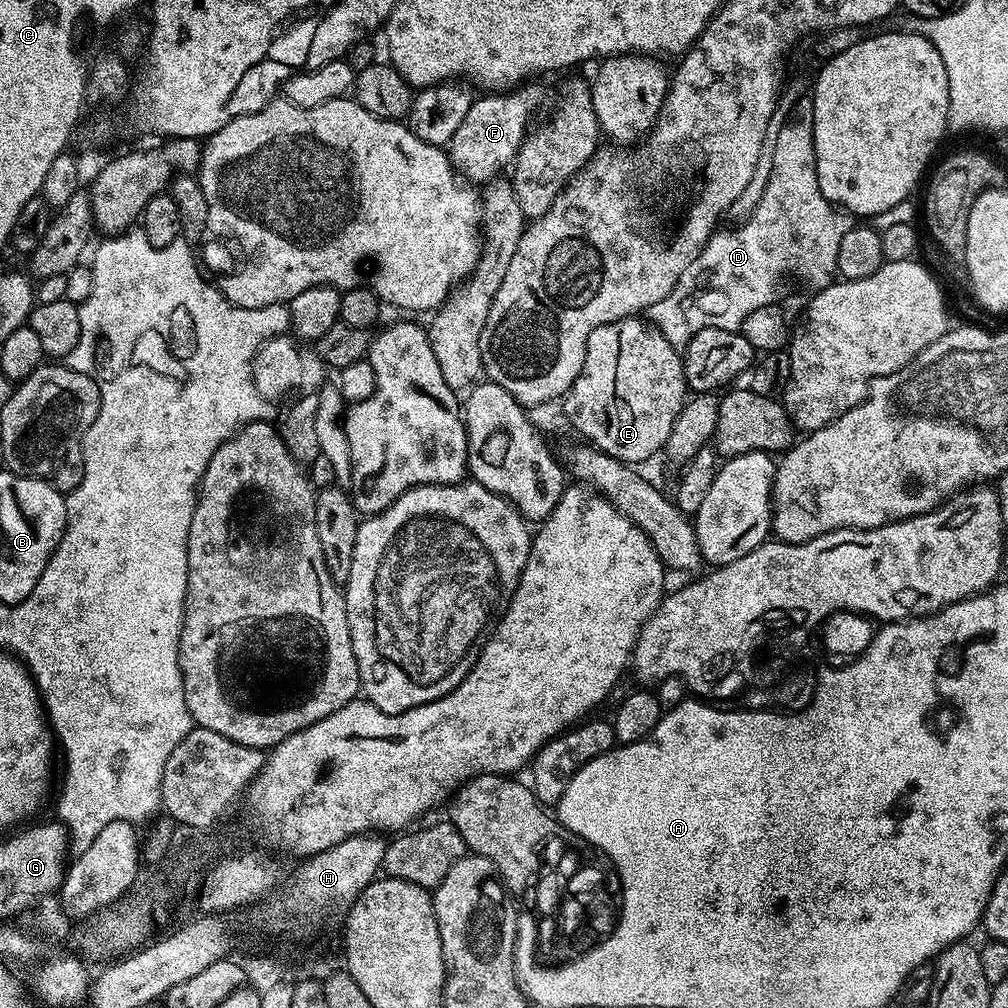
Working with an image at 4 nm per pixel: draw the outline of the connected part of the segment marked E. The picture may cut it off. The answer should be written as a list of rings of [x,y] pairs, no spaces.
[[[639,315],[627,316],[606,326],[598,326],[598,330],[590,334],[586,342],[585,364],[563,397],[564,416],[567,423],[569,420],[588,439],[585,441],[591,447],[618,458],[624,464],[640,466],[643,460],[663,449],[689,392],[684,380],[684,361],[678,349],[647,319]]]

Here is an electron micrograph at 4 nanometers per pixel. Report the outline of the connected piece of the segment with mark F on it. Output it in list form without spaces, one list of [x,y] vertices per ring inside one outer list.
[[[520,86],[515,90],[496,90],[473,99],[462,126],[454,133],[454,138],[446,145],[452,166],[465,181],[489,181],[497,175],[499,168],[507,169],[516,159],[526,133],[529,131],[528,119],[536,108],[536,96],[527,92],[527,87]]]

